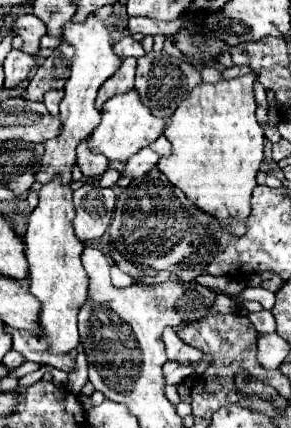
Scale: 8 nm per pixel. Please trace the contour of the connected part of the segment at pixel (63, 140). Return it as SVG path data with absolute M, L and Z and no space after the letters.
M89 16L85 22L67 22L63 24L63 42L71 44L75 48L75 56L71 62L71 76L65 82L65 98L61 102L61 120L63 120L63 130L55 140L45 142L45 156L43 164L39 166L37 172L37 182L47 184L55 176L61 176L63 184L71 184L71 168L77 164L77 154L75 148L79 142L89 140L93 130L101 124L101 112L95 108L95 96L101 84L111 78L117 68L121 66L121 60L115 56L109 32L103 22L99 22L95 16Z

